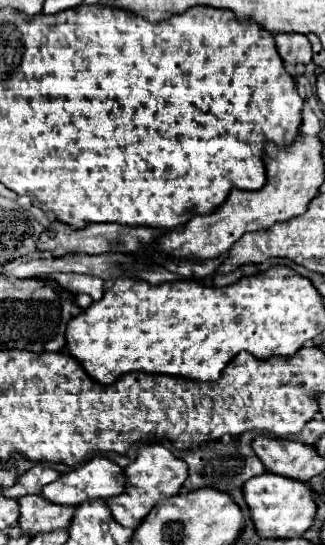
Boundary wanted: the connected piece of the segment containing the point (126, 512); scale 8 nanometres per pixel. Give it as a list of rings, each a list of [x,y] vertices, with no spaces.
[[[158,442],[140,448],[138,458],[128,468],[124,468],[124,472],[128,476],[126,490],[120,496],[108,498],[108,506],[112,518],[128,528],[138,528],[142,520],[148,516],[148,512],[158,504],[158,500],[180,494],[180,488],[188,478],[188,466],[184,466],[184,460],[176,458],[166,446]]]

